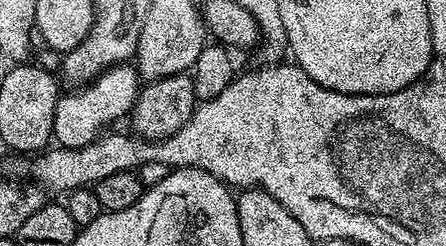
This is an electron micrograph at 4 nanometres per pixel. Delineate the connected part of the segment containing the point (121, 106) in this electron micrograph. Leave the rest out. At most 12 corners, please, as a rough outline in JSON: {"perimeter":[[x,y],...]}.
{"perimeter":[[120,62],[54,108],[54,141],[80,148],[135,104],[138,69]]}

